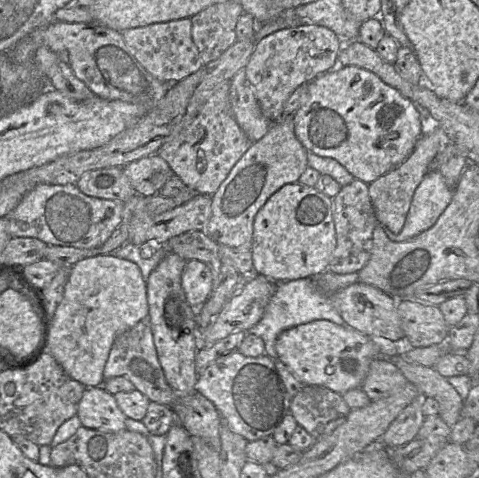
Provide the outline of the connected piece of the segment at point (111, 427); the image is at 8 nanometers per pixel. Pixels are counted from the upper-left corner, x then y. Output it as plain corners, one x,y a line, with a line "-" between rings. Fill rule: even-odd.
103,387
86,388
78,403
76,416
81,425
103,432
118,432
126,429
125,414
120,410
112,394

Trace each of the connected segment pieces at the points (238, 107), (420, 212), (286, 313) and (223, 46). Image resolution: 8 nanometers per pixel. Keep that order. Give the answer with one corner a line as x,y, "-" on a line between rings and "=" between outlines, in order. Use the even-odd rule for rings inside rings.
244,69
229,81
229,102
234,119
252,143
260,140
275,123
263,115
=
436,168
429,170
412,196
403,227
398,233
385,230
386,236
394,242
405,242
428,230
448,207
453,193
=
326,271
317,276
277,283
275,293
267,304
262,318
246,332
246,335
262,338
265,343
265,355
277,359
275,343
283,331
318,320
342,325
342,318
331,304
330,296
353,283
358,283
358,273
333,274
=
234,1
212,4
191,19
191,37
203,64
217,59
236,41
235,27
242,6

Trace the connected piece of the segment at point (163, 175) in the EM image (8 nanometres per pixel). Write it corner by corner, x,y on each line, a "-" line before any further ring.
158,154
142,157
122,167
135,194
152,196
171,178
174,173

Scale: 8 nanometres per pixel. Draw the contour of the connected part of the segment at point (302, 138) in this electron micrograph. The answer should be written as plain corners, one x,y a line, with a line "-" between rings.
338,66
306,86
306,100
291,116
297,139
306,151
336,160
365,184
401,165
426,132
417,104
368,70

